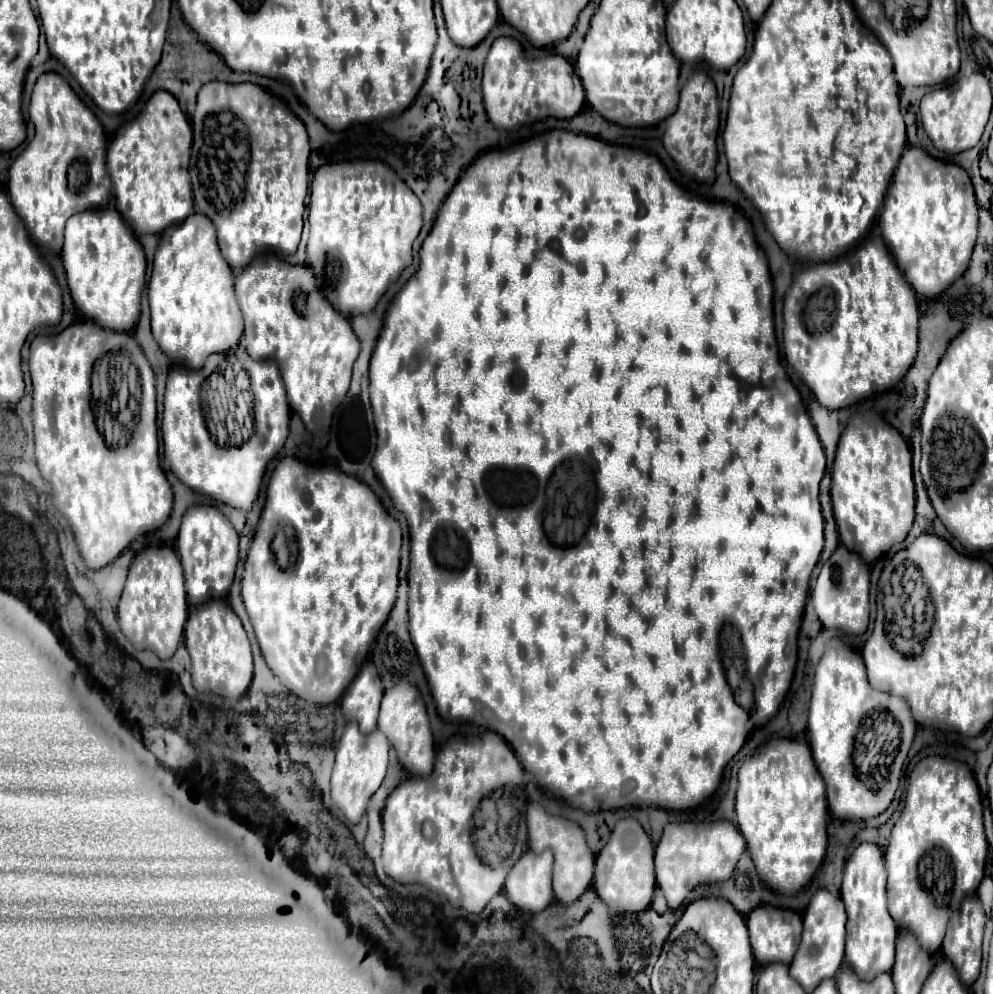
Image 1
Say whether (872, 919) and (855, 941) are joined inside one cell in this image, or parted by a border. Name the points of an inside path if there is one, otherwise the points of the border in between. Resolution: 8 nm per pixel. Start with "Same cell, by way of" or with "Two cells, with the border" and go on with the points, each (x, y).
Same cell, by way of (862, 937), (859, 944)

